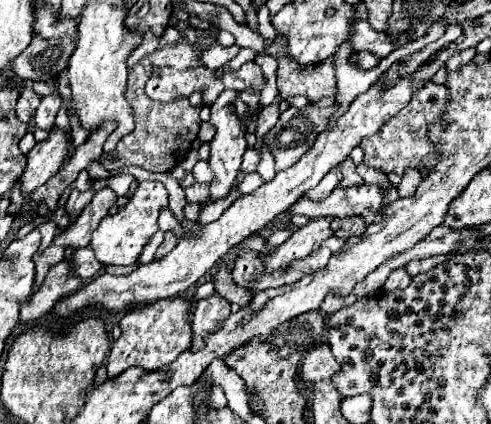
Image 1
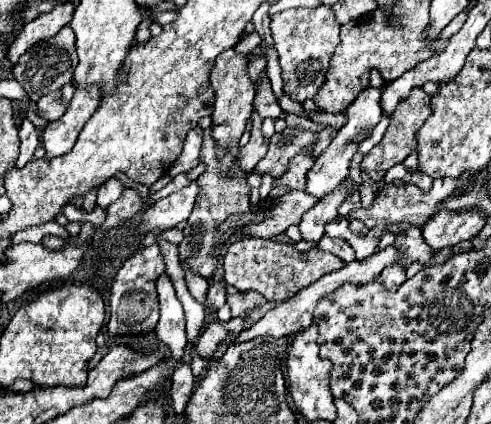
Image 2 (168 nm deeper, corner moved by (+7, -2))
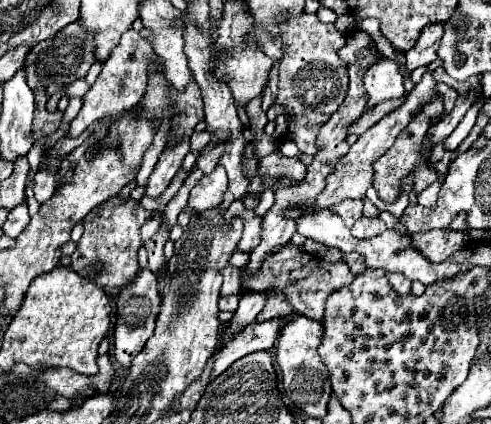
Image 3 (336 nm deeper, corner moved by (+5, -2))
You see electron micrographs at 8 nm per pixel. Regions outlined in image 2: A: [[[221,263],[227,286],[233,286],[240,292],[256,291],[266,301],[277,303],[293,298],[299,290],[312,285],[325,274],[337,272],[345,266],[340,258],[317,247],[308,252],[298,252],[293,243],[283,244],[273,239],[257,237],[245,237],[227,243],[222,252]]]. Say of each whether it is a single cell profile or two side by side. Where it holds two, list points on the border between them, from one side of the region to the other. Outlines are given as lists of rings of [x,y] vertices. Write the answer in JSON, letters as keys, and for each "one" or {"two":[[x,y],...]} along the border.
{"A":"one"}

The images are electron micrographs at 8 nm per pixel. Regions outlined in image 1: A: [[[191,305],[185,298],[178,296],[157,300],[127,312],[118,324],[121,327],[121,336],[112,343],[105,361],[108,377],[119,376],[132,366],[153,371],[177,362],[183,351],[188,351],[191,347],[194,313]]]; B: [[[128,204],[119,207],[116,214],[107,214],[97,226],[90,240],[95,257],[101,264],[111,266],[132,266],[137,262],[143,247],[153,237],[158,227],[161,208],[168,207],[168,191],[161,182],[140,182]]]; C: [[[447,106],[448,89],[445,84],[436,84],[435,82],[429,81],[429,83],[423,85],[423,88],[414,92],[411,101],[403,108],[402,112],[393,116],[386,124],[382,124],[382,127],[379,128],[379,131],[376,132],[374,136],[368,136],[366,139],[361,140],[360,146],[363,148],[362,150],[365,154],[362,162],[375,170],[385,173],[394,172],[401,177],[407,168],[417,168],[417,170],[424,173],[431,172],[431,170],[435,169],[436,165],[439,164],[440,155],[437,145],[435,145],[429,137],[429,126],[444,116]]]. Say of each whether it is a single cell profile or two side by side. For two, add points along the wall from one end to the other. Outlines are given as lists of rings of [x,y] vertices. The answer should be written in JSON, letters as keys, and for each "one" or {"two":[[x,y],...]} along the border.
{"A":"one","B":"one","C":"one"}

